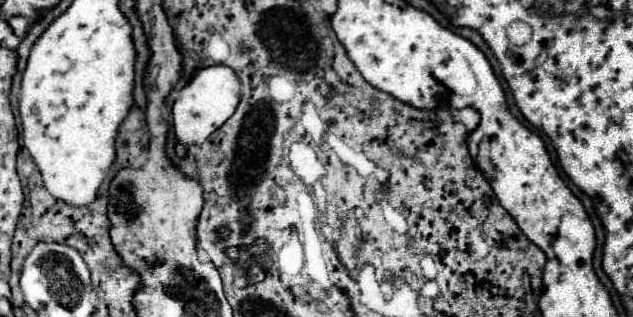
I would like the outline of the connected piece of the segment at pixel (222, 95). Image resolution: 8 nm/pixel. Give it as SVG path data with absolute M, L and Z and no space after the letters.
M227 65L199 67L193 71L191 81L179 91L173 103L173 131L175 131L175 155L187 157L187 147L203 145L227 119L233 117L241 101L241 83L235 71Z

